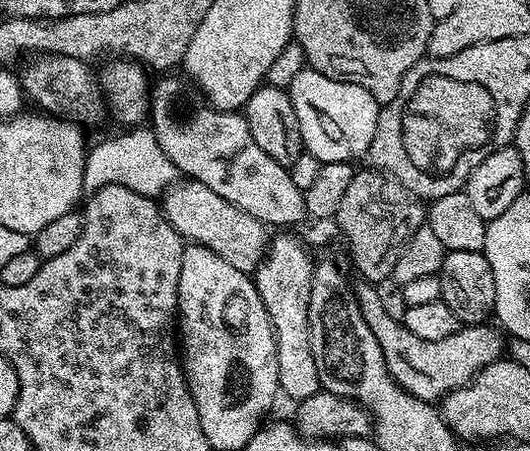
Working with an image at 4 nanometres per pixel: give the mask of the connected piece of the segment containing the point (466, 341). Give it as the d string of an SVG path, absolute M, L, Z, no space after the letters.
M359 280L354 283L353 289L359 301L361 316L365 316L369 332L377 336L377 344L381 344L385 364L395 377L395 383L422 402L438 403L466 382L472 382L486 366L504 357L505 338L494 325L464 325L453 336L445 336L445 340L421 340L413 336L413 332L409 332L400 319L385 312L376 283Z

